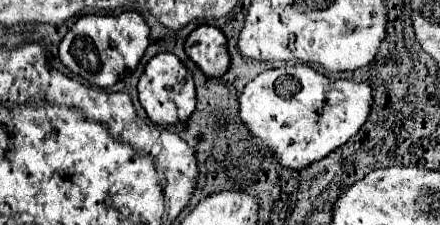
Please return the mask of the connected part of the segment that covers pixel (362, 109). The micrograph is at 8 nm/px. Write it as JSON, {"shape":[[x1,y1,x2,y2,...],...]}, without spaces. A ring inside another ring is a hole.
{"shape":[[297,63,263,71,251,79,241,93,239,103,241,119,249,127,251,135,265,141,265,145,275,151,281,165,303,169,313,161,327,157,361,129,373,103,373,89,367,83,347,79,331,81,313,67],[329,89,343,93,341,105,331,107,327,103,325,93]]}

